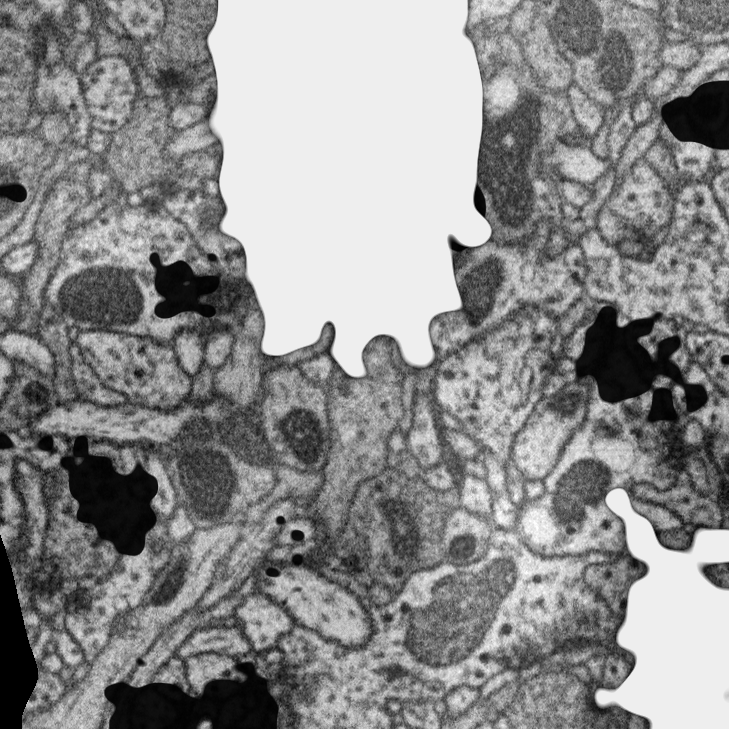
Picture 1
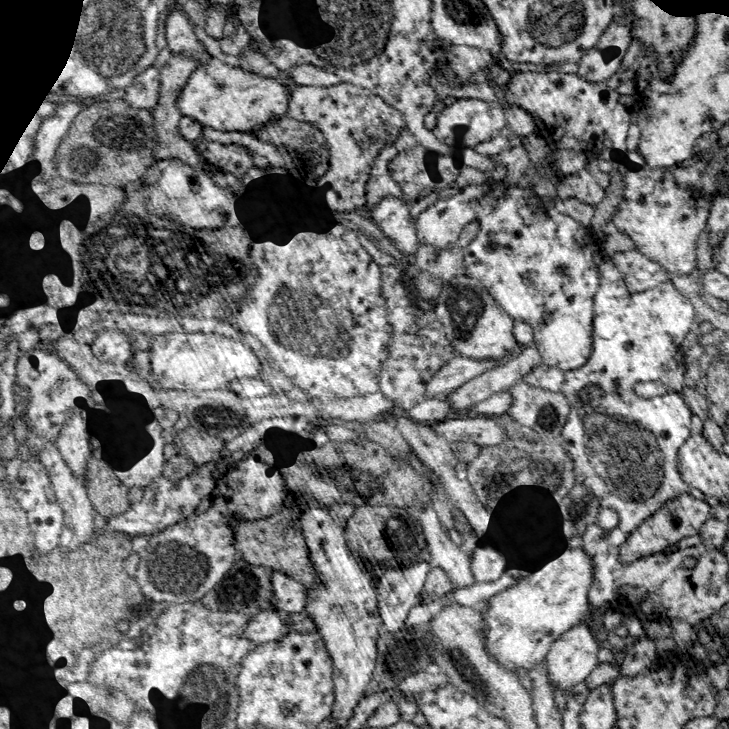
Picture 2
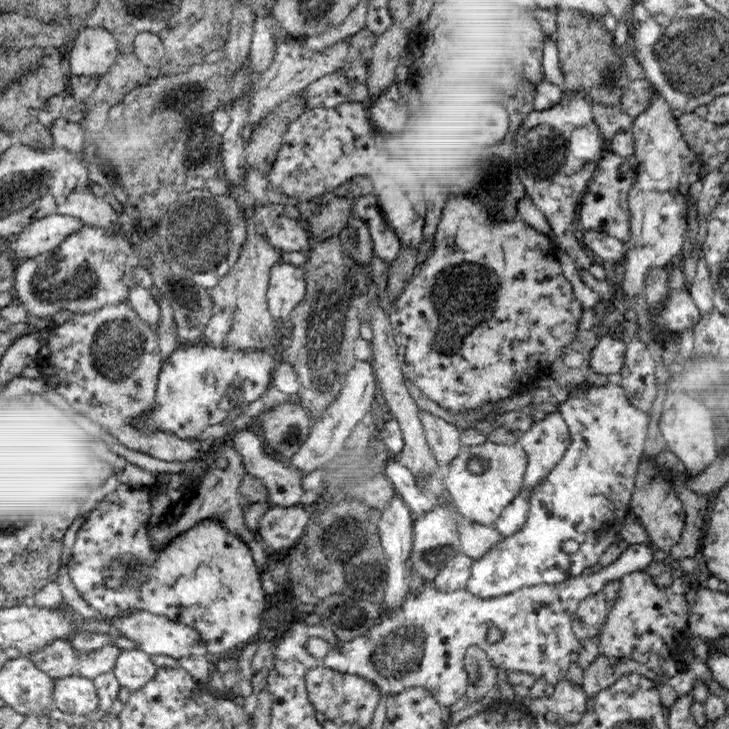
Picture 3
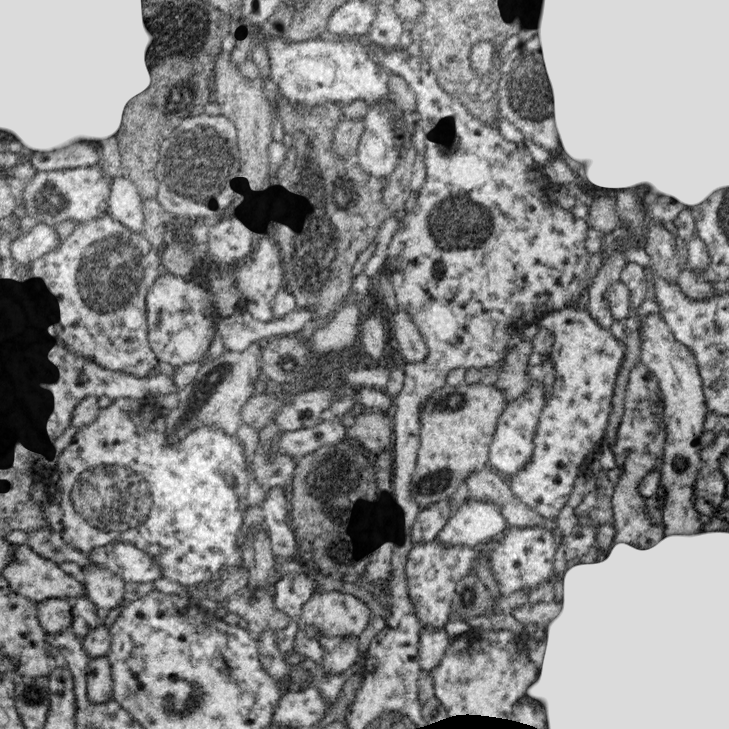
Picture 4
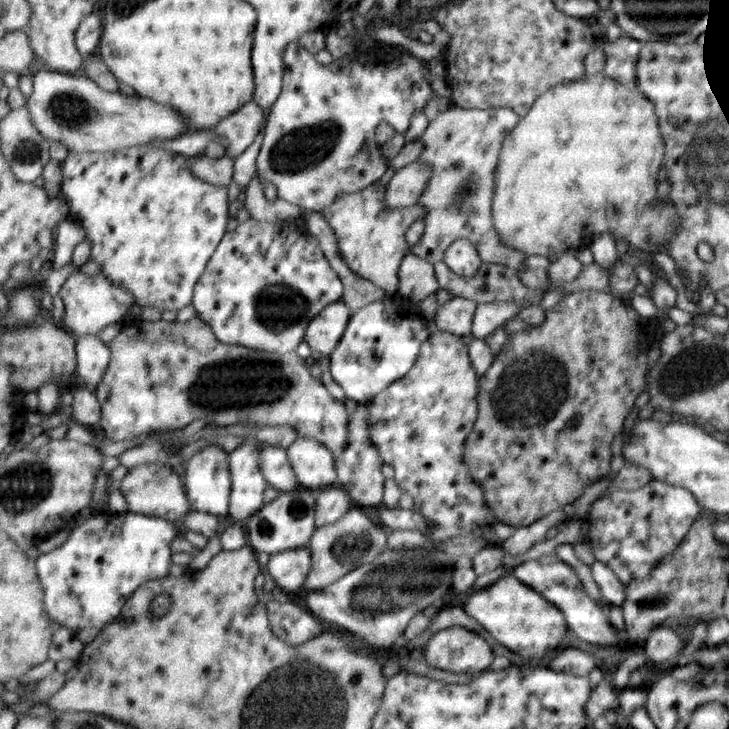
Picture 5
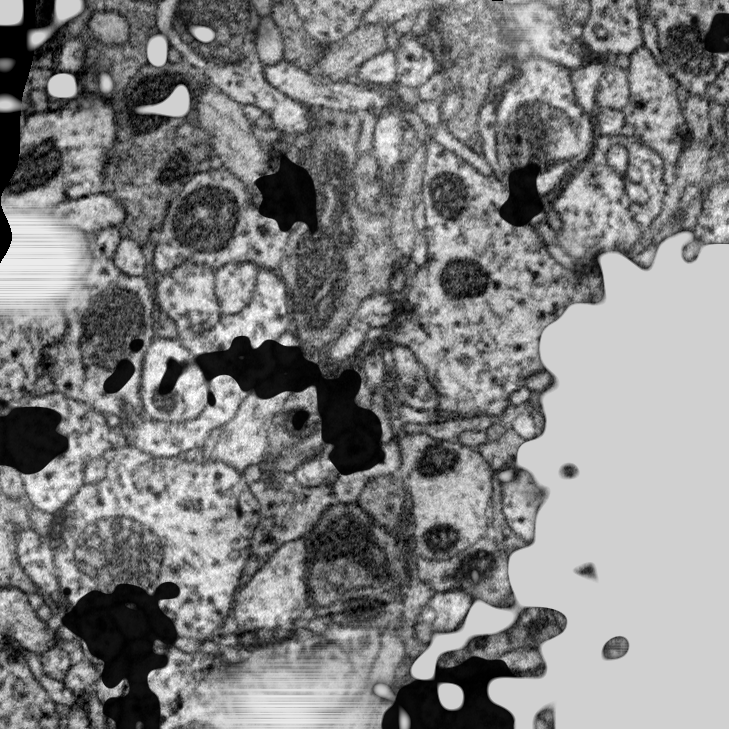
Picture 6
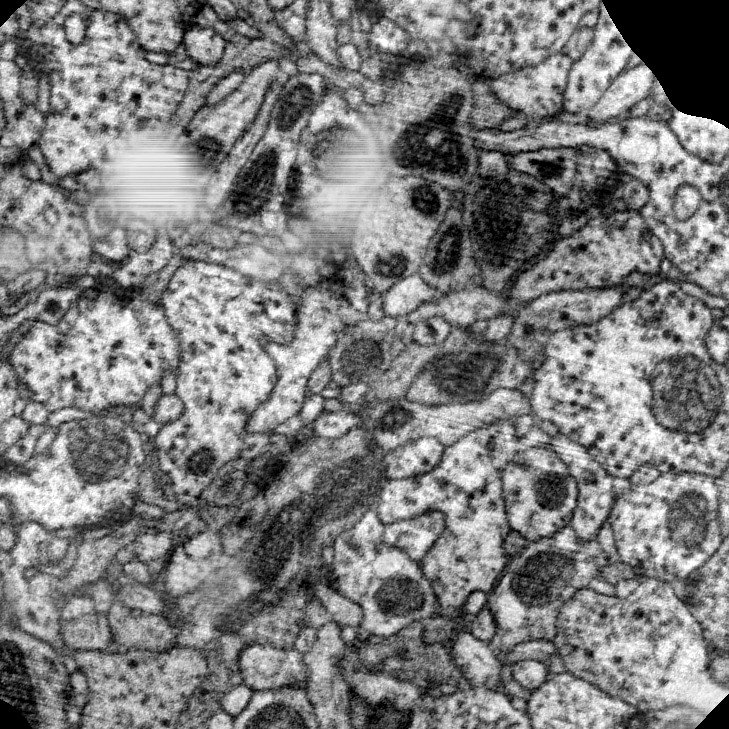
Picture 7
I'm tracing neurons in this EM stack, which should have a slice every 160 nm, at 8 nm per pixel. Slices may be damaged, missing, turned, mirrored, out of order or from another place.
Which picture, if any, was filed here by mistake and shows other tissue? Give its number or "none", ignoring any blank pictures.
5

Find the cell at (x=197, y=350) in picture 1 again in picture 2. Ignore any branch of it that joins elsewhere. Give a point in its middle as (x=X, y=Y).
(x=269, y=624)

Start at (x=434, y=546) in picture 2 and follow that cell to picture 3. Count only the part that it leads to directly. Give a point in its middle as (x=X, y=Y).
(x=326, y=440)

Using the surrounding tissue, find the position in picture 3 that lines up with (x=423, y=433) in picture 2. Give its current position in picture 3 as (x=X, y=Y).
(x=380, y=445)

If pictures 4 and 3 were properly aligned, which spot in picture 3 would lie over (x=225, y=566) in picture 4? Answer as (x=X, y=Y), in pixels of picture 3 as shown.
(x=238, y=638)

